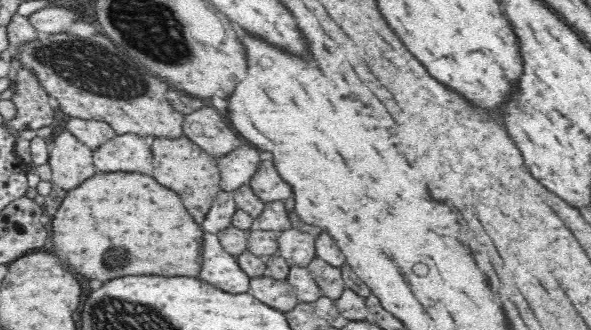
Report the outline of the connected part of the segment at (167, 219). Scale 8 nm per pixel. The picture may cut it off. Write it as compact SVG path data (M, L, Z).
M97 171L66 192L52 219L53 251L86 281L114 281L114 277L138 275L186 275L198 277L202 265L203 227L196 225L178 193L158 185L150 175Z

